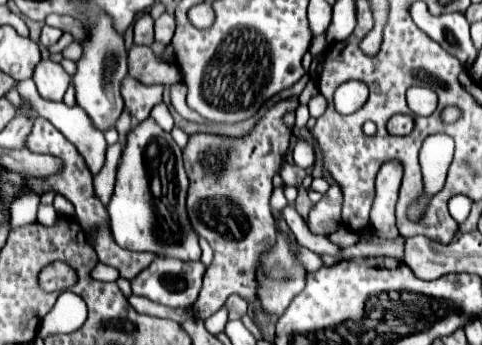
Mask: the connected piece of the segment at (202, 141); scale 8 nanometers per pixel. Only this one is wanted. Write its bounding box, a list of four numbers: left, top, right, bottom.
[182,97,300,319]

